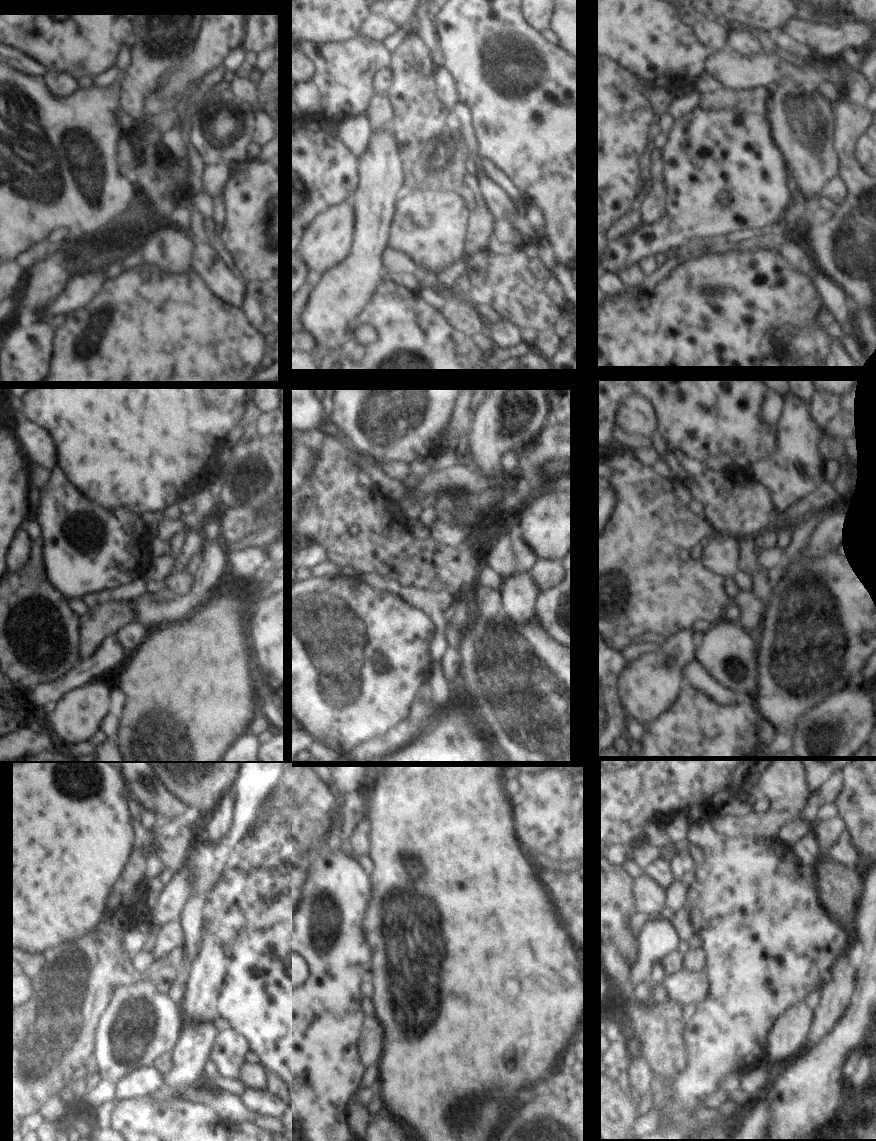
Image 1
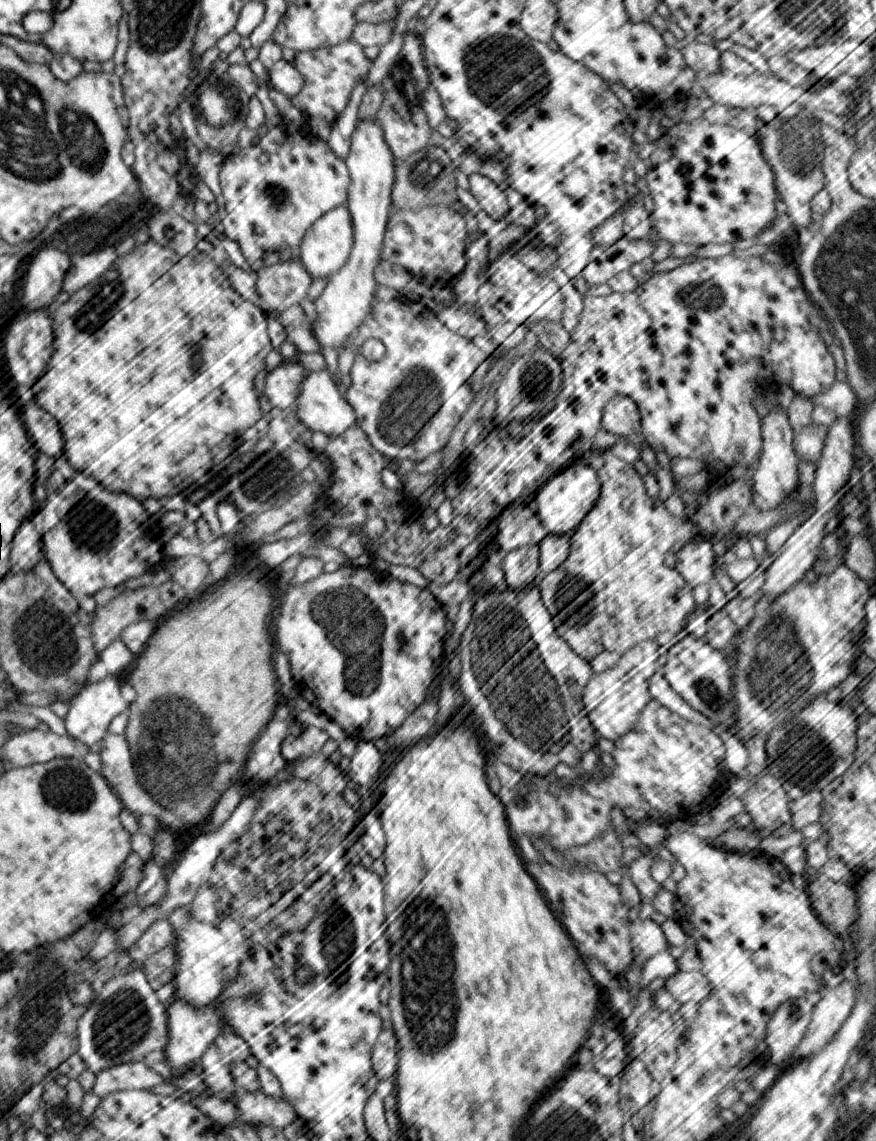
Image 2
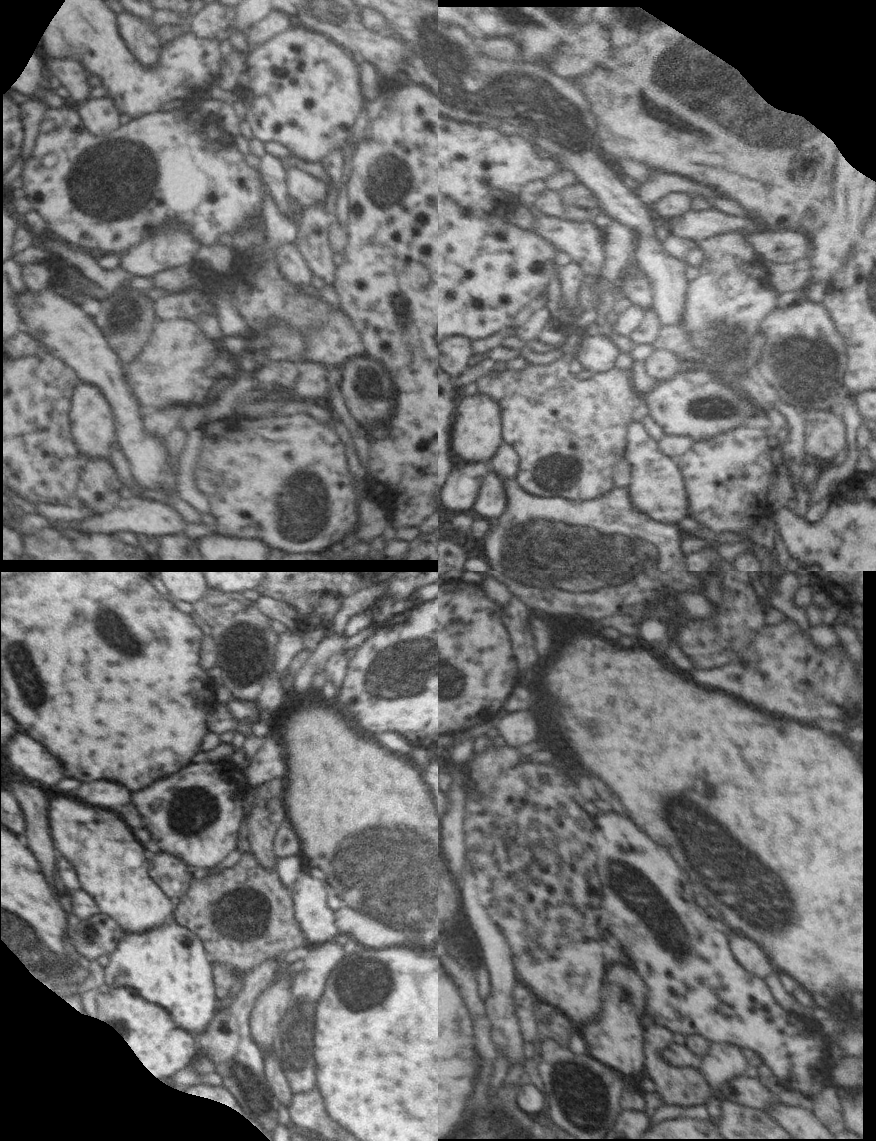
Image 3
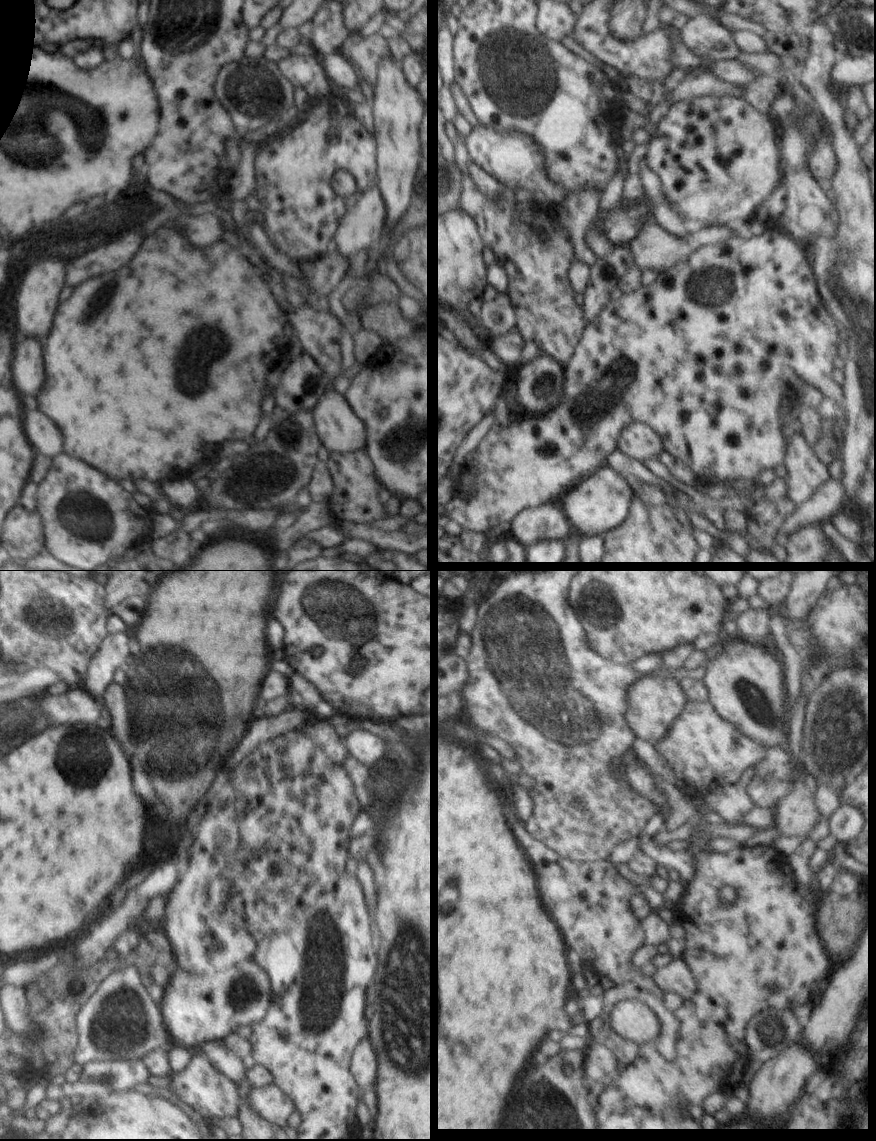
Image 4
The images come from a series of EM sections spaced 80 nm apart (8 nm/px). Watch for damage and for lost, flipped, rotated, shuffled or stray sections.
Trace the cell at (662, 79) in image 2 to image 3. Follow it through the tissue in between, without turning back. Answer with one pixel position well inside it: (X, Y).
(81, 24)

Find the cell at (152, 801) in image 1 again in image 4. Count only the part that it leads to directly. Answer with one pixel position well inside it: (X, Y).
(114, 700)

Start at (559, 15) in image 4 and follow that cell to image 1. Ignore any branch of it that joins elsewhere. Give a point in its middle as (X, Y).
(538, 6)

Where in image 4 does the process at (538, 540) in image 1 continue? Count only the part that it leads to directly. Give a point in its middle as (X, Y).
(600, 501)

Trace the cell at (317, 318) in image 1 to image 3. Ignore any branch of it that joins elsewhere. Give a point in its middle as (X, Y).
(67, 332)

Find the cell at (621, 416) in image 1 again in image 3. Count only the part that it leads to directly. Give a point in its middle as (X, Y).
(455, 355)

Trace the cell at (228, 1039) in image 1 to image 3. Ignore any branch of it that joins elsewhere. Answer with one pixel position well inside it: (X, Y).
(677, 1086)

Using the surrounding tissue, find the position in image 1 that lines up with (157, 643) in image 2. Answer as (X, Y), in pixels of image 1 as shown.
(149, 645)

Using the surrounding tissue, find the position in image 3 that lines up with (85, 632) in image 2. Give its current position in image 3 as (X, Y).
(252, 878)

